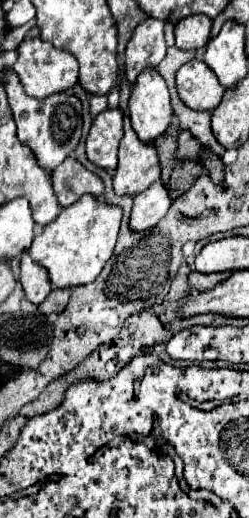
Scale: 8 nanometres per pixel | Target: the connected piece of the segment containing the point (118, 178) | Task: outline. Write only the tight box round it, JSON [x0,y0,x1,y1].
[113,73,161,194]

